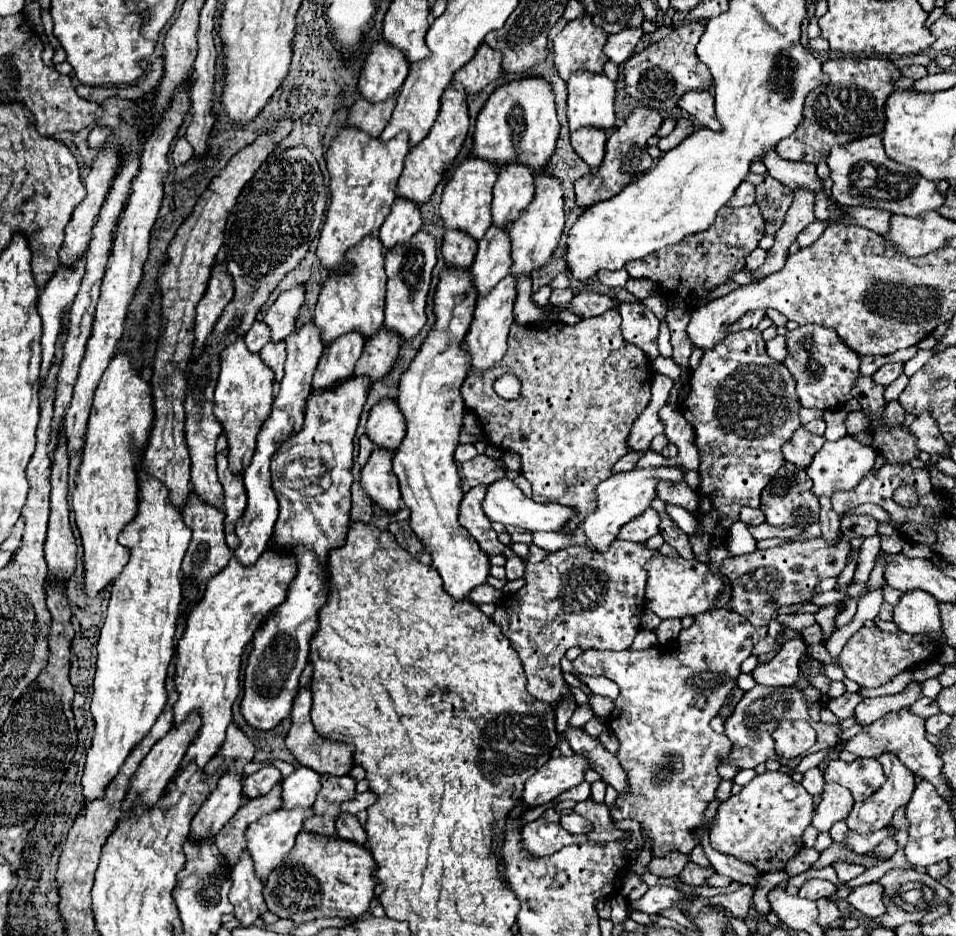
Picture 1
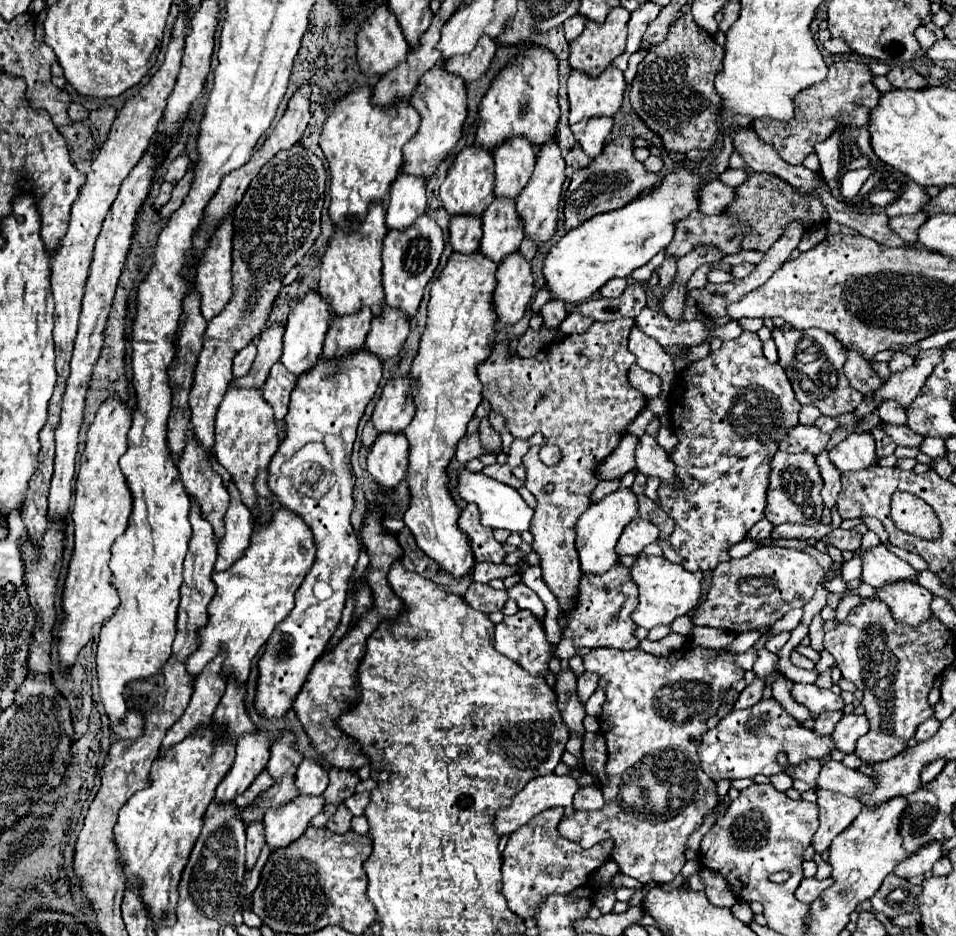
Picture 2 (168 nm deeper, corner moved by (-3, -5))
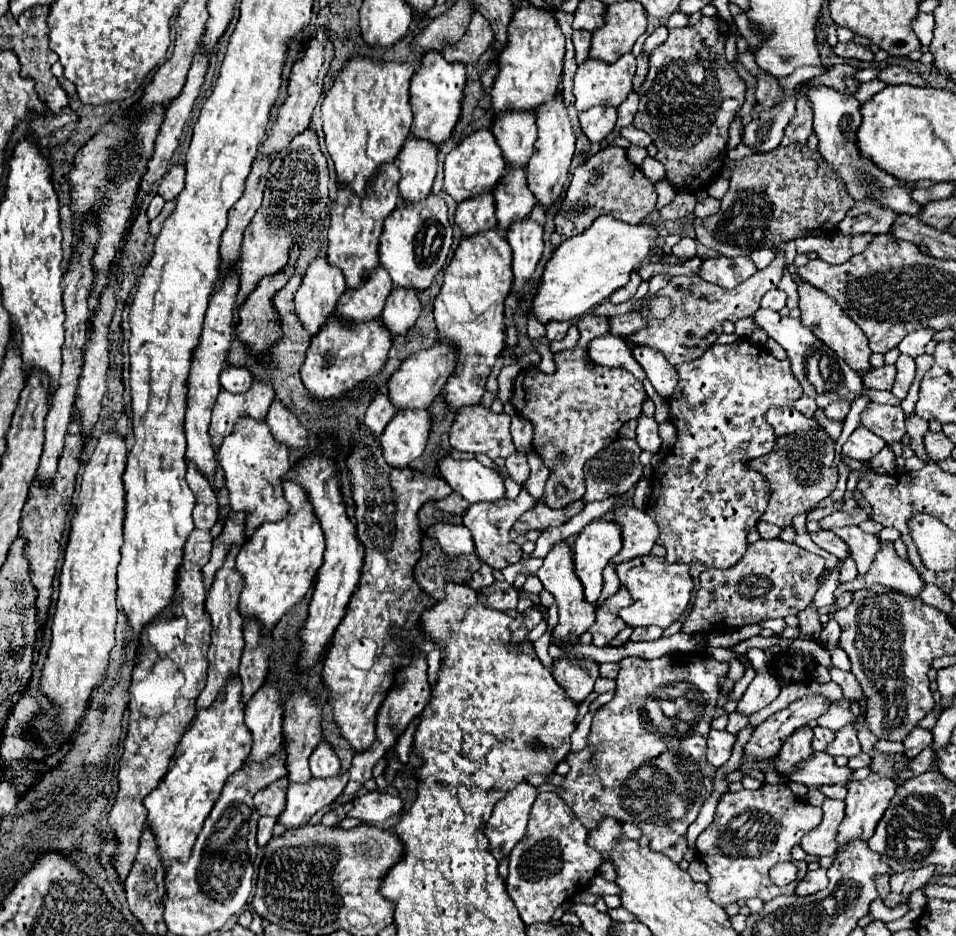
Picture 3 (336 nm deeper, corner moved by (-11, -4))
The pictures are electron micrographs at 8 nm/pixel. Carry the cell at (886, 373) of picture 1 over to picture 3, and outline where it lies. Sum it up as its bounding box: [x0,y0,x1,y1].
[898,329,936,359]

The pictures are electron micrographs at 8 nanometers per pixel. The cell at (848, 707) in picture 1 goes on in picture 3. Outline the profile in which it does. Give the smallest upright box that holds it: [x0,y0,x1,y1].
[812,727,834,751]

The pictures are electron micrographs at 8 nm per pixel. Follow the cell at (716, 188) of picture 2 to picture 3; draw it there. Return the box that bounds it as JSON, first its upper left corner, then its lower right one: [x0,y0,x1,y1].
[694,197,720,217]

